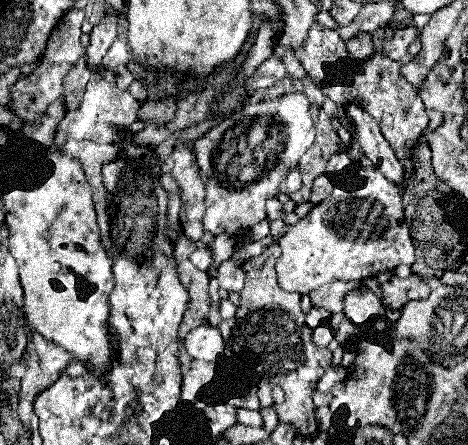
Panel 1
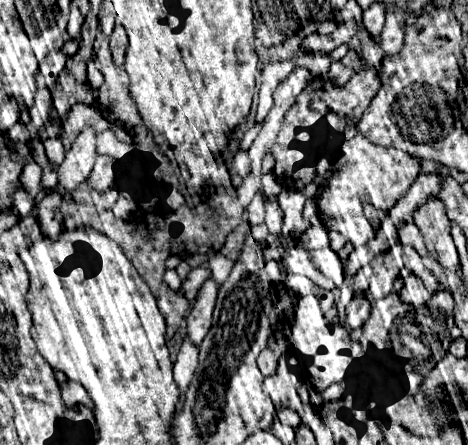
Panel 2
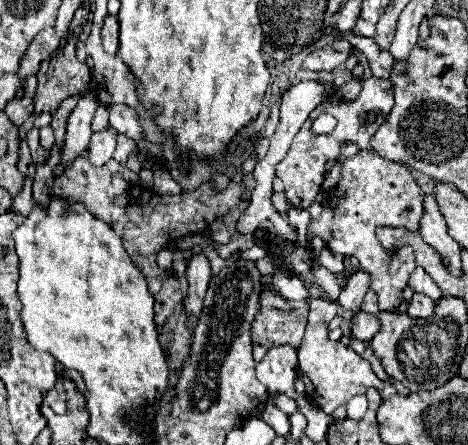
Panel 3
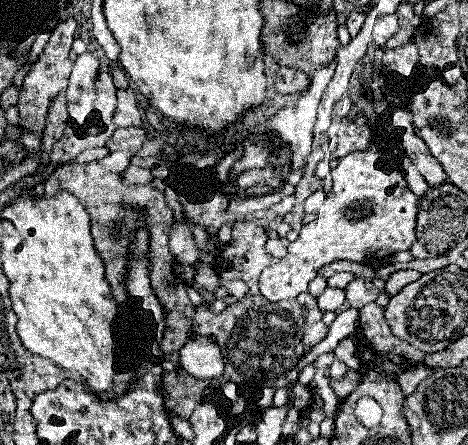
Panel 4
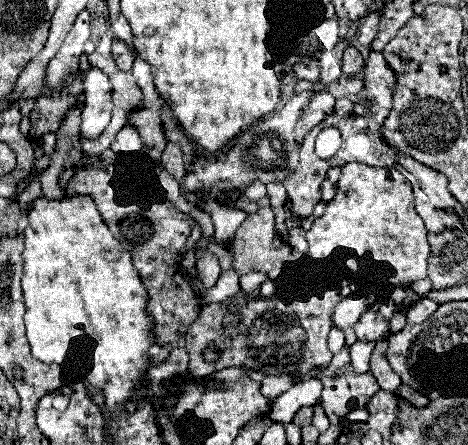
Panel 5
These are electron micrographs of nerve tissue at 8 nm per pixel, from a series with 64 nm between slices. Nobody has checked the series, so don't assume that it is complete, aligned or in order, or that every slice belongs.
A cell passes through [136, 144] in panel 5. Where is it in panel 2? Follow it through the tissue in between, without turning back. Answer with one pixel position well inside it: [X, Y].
[103, 175]

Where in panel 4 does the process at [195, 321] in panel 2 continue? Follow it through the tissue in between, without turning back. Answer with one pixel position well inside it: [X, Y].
[182, 242]

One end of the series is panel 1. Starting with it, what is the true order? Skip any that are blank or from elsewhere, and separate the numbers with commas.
1, 4, 5, 3, 2

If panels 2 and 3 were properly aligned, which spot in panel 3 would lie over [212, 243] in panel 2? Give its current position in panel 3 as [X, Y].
[204, 226]

